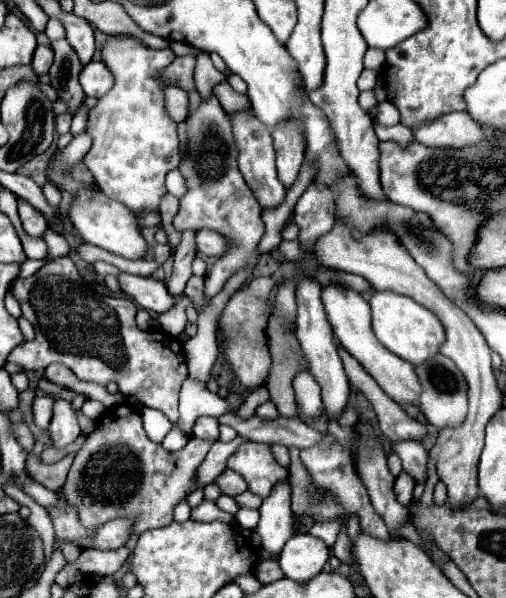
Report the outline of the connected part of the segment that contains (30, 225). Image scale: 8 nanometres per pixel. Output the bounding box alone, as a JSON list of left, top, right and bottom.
[19,200,49,238]

